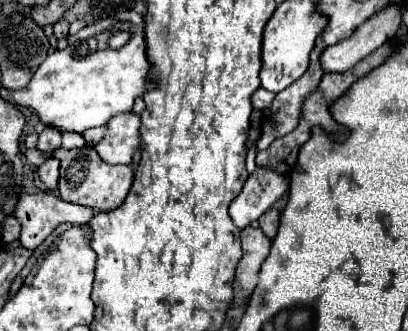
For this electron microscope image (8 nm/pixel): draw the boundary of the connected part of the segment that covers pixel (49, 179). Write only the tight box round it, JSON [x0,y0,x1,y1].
[39,158,59,190]

